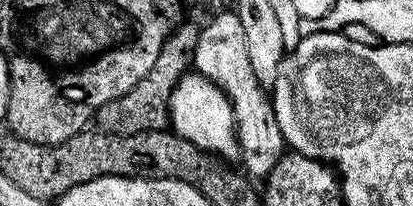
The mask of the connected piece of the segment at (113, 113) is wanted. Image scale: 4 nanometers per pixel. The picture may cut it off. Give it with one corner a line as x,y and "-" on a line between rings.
188,20
182,21
177,29
169,35
169,39
163,44
159,52
159,60
155,60
151,72
135,84
123,96
103,104
95,112
96,125
106,134
134,134
135,132
147,132
148,130
163,130
170,125
169,101
171,92
177,87
179,79
185,77
193,60
193,50
202,27

